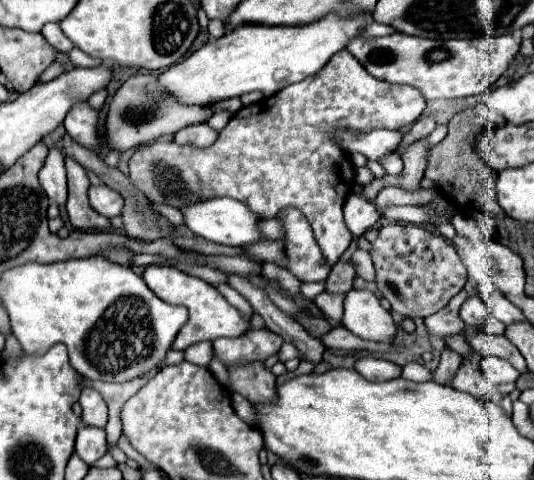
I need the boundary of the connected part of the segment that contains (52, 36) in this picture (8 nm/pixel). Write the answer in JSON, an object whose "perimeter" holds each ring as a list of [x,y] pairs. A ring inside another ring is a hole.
{"perimeter":[[[46,24],[42,28],[42,36],[48,40],[48,44],[52,44],[60,52],[70,52],[74,48],[74,44],[64,36],[64,32],[60,30],[58,24]]]}

